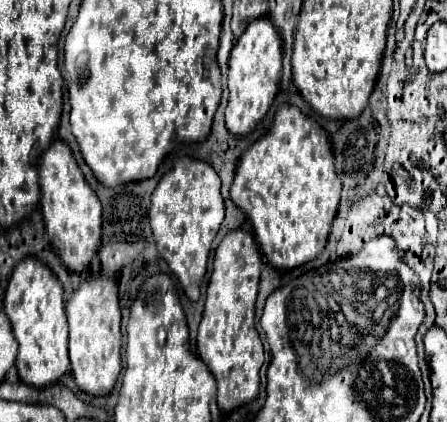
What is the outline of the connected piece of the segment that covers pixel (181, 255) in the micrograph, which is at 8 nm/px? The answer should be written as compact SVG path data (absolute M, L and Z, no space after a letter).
M183 155L173 161L173 167L161 177L151 195L149 223L153 229L157 251L169 263L171 271L175 273L185 295L191 301L199 299L199 289L207 271L209 249L225 215L219 187L219 175L207 161Z

